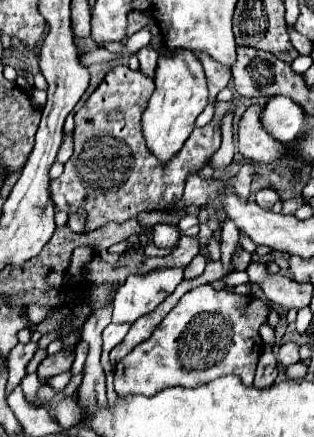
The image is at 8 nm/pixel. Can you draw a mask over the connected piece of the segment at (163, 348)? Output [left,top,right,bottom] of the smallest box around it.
[114,284,270,396]

